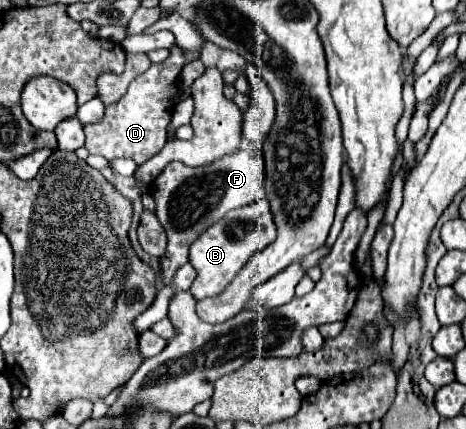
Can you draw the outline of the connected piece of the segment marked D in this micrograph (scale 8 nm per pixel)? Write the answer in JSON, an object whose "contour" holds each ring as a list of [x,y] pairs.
{"contour":[[[179,45],[171,47],[169,57],[163,63],[151,65],[145,73],[135,77],[123,95],[123,99],[105,109],[105,117],[101,123],[85,125],[85,147],[93,155],[103,155],[107,161],[117,157],[129,157],[143,165],[155,153],[159,153],[167,141],[167,125],[171,121],[171,113],[175,107],[175,95],[179,93],[179,75],[185,59],[185,49]]]}

